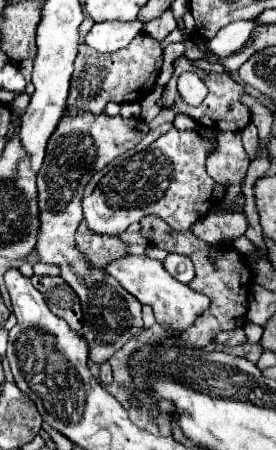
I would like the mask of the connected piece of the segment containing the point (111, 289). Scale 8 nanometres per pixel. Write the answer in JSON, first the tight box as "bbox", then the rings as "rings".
{"bbox":[36,113,148,363],"rings":[[[84,113],[78,117],[64,117],[56,131],[52,133],[46,149],[46,159],[42,169],[38,171],[38,203],[40,203],[40,237],[36,251],[42,263],[58,265],[60,277],[76,291],[80,297],[84,327],[82,337],[88,343],[90,361],[104,363],[108,361],[126,341],[136,337],[142,331],[142,303],[134,299],[134,295],[126,293],[114,277],[108,273],[86,265],[82,253],[78,253],[74,245],[76,227],[82,221],[82,195],[84,187],[96,169],[102,169],[110,161],[114,161],[120,153],[136,147],[148,133],[148,125],[134,117],[124,119],[120,115],[92,115]]]}

